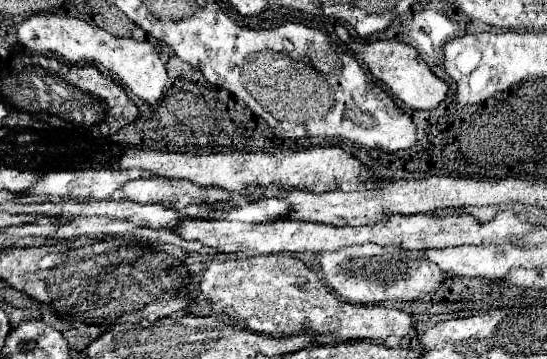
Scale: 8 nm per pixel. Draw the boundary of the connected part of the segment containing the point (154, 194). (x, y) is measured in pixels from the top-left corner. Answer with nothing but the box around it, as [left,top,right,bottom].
[117,178,253,218]

